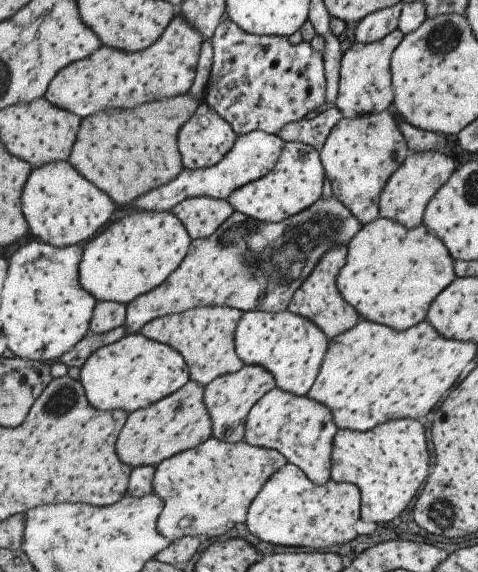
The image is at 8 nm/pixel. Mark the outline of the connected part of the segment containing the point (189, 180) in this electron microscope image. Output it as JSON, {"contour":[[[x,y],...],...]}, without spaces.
{"contour":[[[251,131],[249,134],[239,135],[233,148],[215,166],[202,169],[184,168],[173,182],[147,192],[145,196],[138,196],[132,202],[132,207],[143,211],[171,211],[174,206],[191,197],[227,199],[234,190],[269,174],[279,162],[283,145],[284,140],[278,134]]]}

